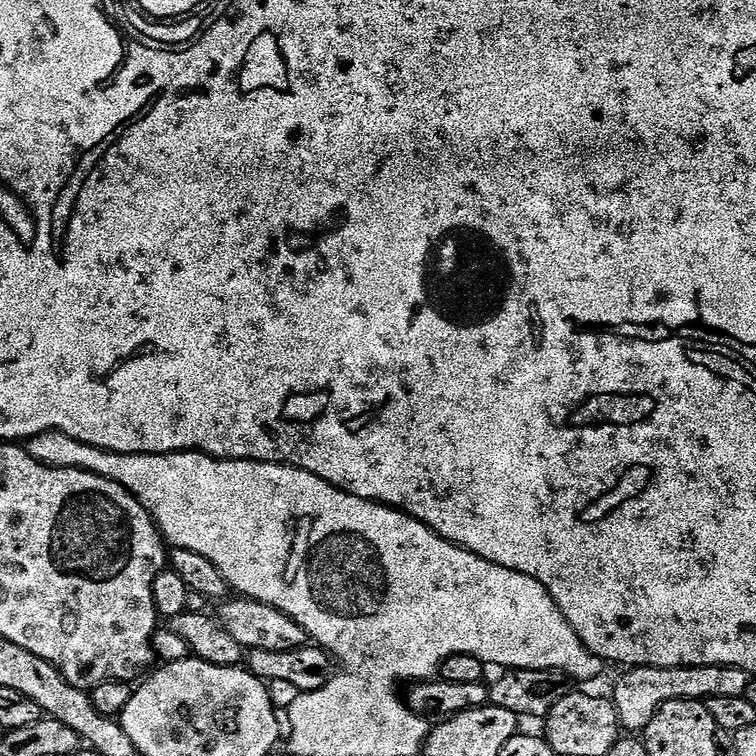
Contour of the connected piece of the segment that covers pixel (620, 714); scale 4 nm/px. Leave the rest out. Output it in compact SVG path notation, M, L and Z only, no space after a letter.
M629 667L628 672L616 684L610 693L610 699L616 705L616 718L621 729L632 734L643 733L654 714L666 702L671 700L703 700L710 696L734 698L747 693L750 677L741 668L637 668Z

